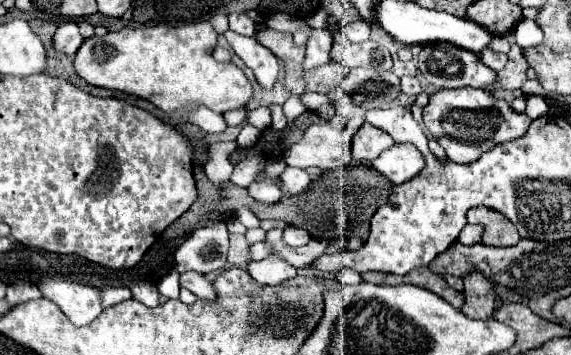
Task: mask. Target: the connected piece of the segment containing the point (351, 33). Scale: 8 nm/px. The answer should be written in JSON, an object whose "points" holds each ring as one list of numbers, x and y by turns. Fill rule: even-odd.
{"points":[[359,18,359,20,353,20,353,22,345,24,341,34,347,36,351,42,365,42,369,38,369,34,371,34,371,24]]}

